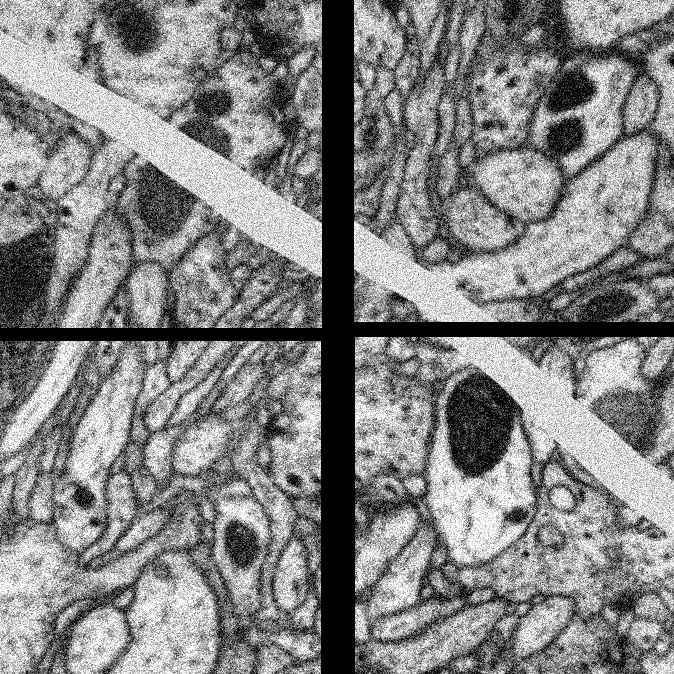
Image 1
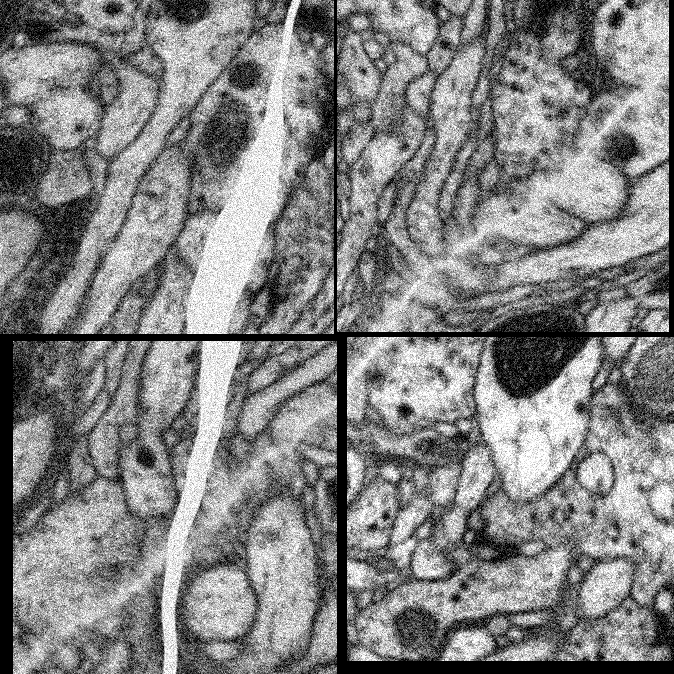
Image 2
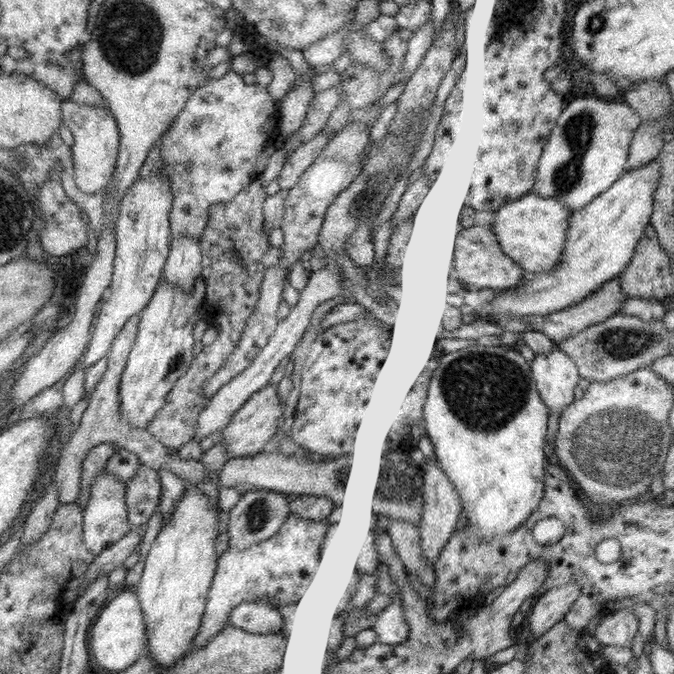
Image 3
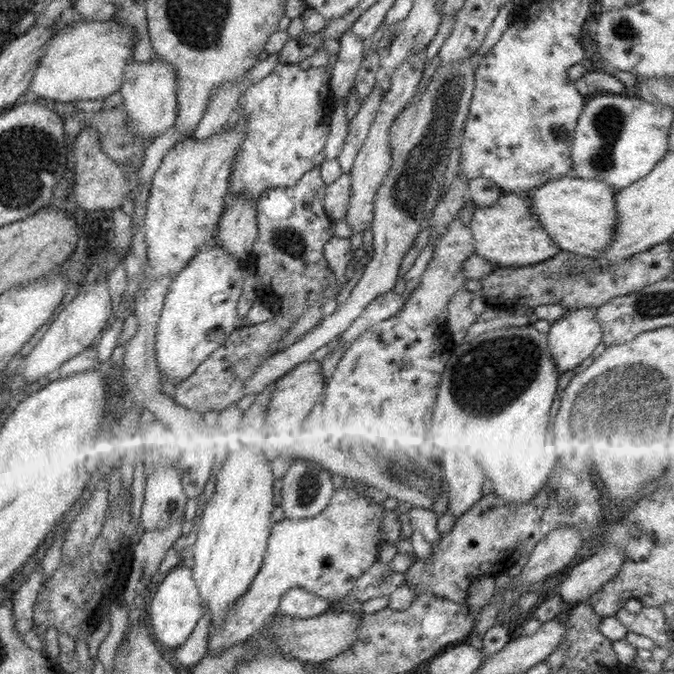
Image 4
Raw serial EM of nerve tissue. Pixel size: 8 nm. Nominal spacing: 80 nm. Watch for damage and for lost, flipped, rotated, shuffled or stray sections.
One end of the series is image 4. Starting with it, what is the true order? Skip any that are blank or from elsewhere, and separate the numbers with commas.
4, 3, 2, 1

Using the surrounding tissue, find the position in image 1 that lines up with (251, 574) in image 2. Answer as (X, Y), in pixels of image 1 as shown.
(131, 607)

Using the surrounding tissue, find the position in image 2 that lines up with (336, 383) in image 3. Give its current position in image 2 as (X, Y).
(417, 357)

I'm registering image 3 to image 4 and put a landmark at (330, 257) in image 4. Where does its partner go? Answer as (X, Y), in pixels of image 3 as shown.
(273, 267)

